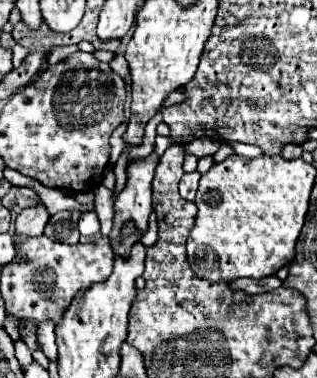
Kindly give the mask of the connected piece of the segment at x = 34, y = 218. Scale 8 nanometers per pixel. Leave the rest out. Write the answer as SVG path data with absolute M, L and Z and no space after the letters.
M38 202L32 208L26 208L18 214L16 218L16 234L26 234L26 236L40 236L44 232L44 226L48 222L50 214L42 202Z

